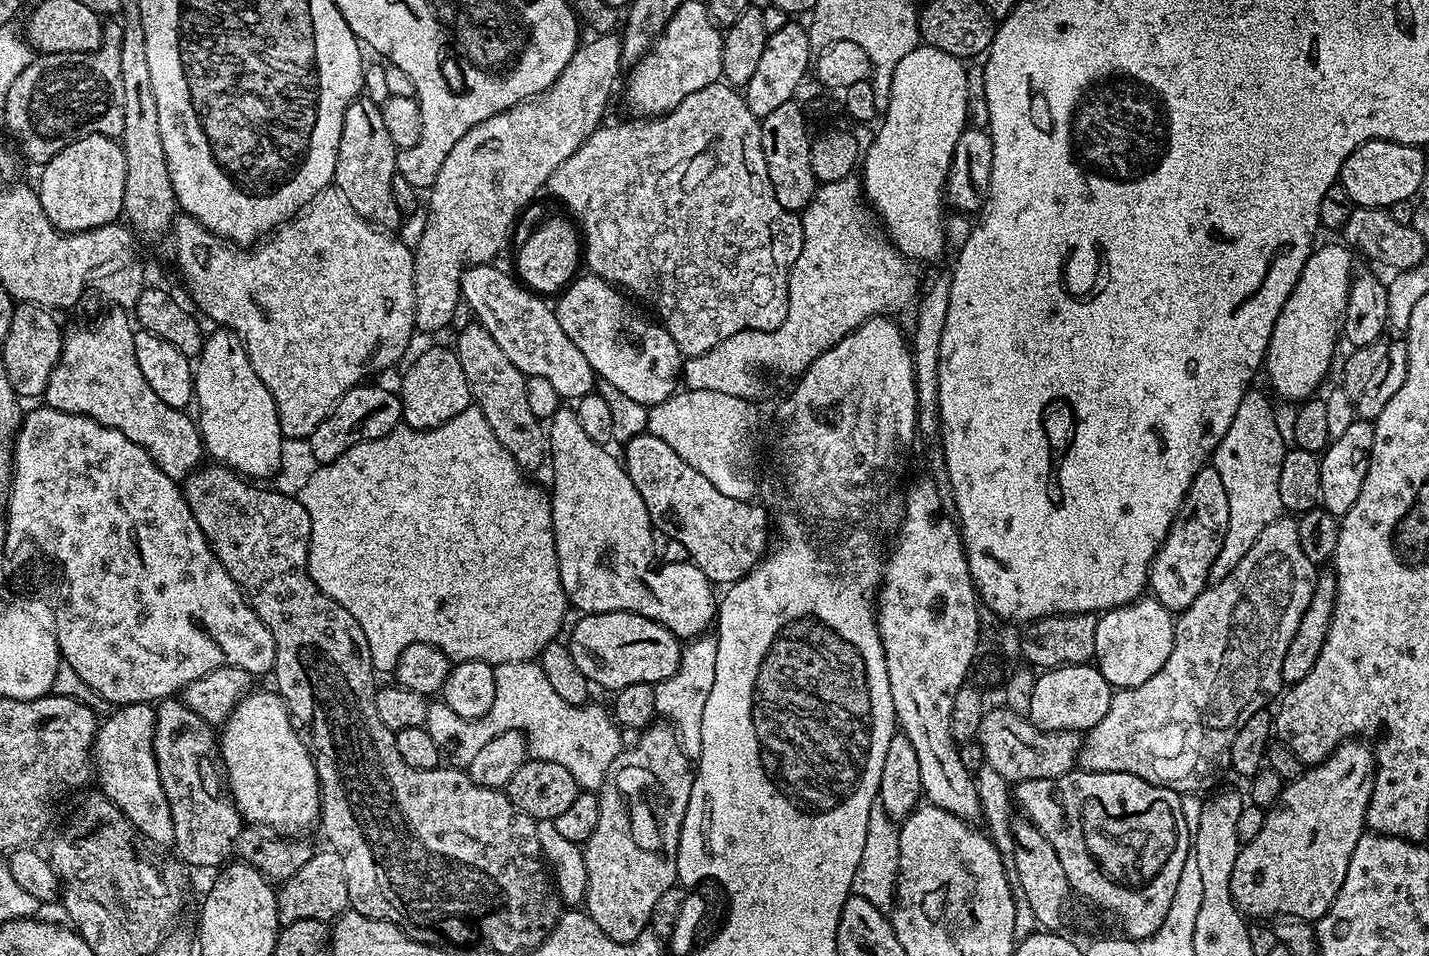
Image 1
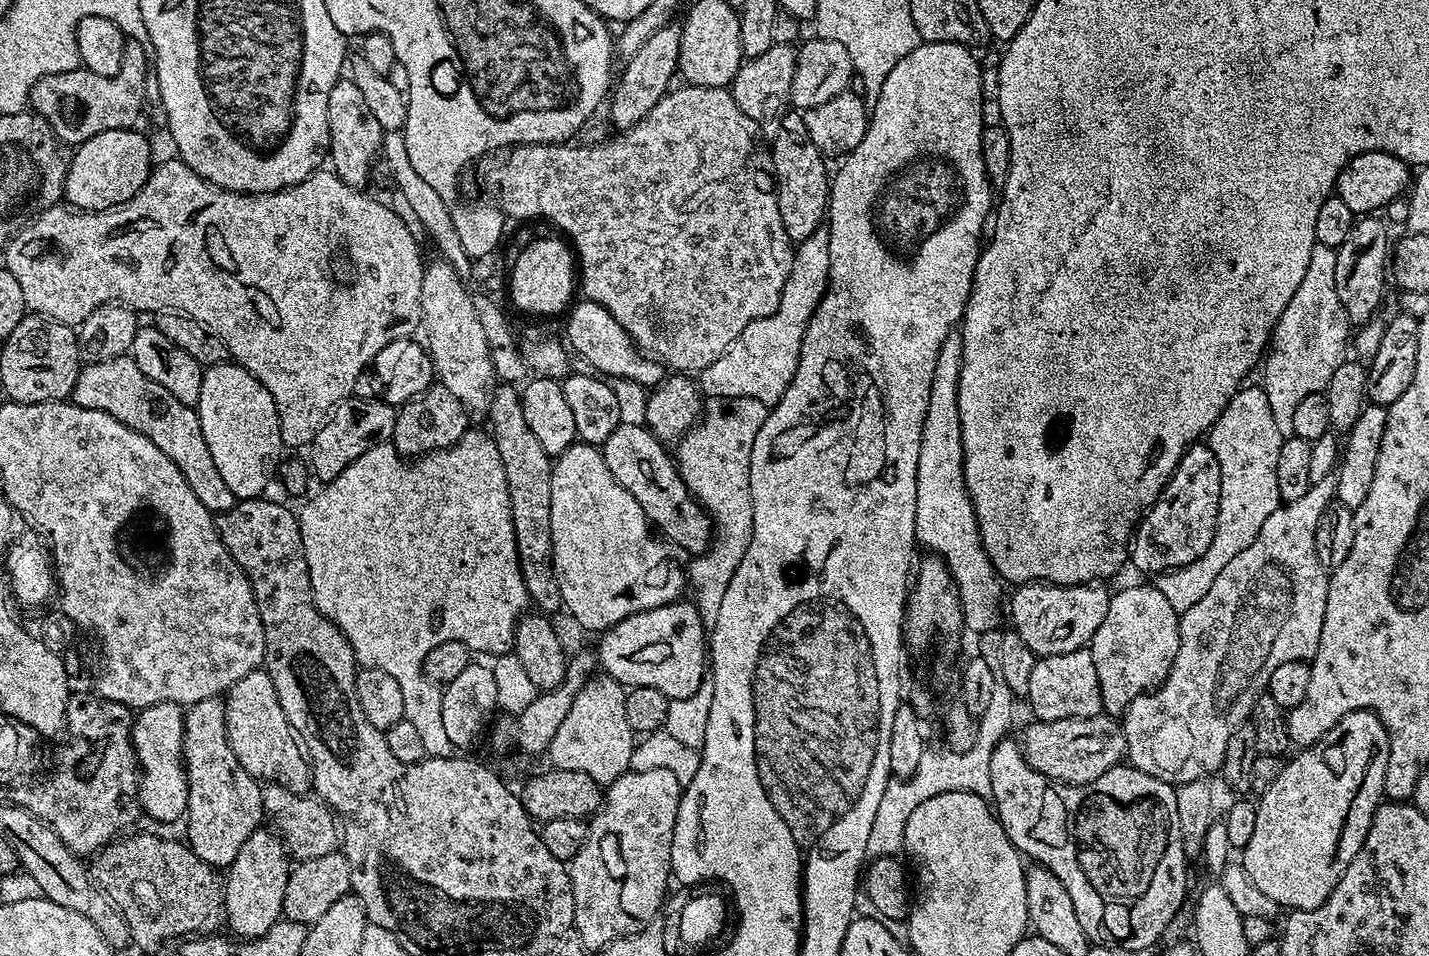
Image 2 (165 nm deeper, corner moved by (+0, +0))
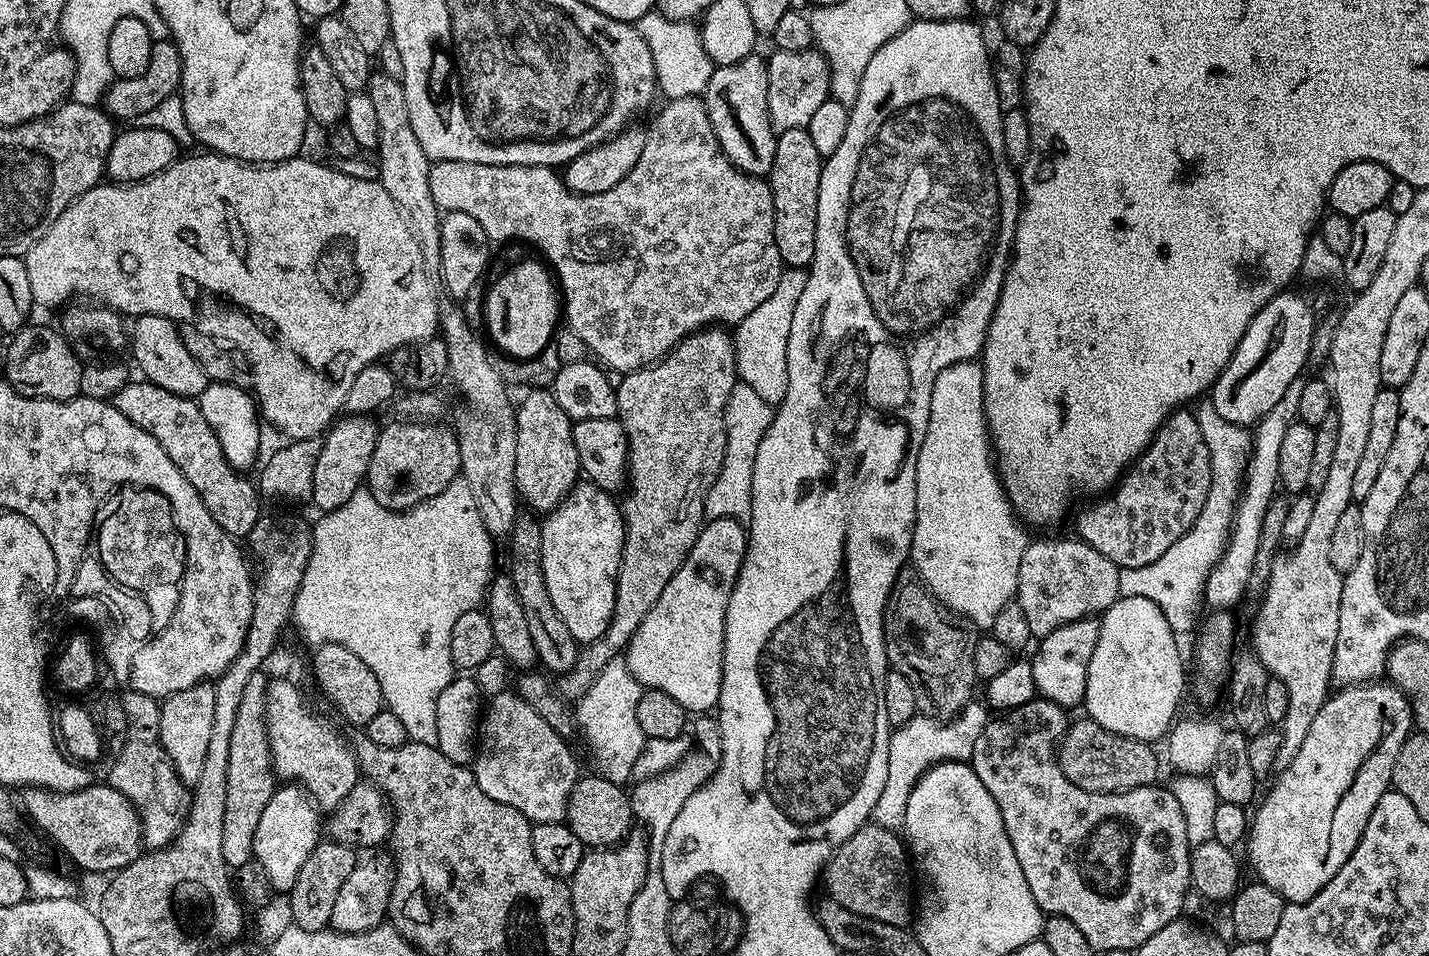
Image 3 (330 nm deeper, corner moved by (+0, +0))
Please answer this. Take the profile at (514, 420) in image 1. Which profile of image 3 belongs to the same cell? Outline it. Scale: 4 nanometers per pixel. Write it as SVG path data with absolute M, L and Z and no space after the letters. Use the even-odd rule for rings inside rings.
M517 515L512 527L510 575L514 582L514 590L518 590L518 602L522 602L522 611L526 613L526 626L530 629L530 638L534 641L537 661L541 665L544 663L543 667L549 673L563 674L574 666L578 655L578 645L574 634L570 634L570 630L566 630L566 622L562 622L562 618L558 618L558 610L554 610L554 602L550 602L550 590L546 590L546 578L542 574L541 521L531 515L528 516Z

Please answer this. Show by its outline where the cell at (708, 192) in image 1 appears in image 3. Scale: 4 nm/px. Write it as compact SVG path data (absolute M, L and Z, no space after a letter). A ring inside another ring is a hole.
M700 96L669 100L665 108L656 116L652 128L647 129L646 150L642 150L642 158L638 158L634 170L614 186L614 190L606 190L602 194L579 196L574 194L564 184L561 173L554 168L542 166L522 166L521 164L475 164L474 162L458 162L457 160L438 160L429 167L430 194L440 207L441 213L462 211L470 214L485 230L489 241L521 240L524 244L533 244L539 255L550 265L559 291L562 293L562 316L567 327L582 338L589 353L605 369L613 373L627 374L637 372L640 368L656 363L667 356L685 336L699 332L709 326L735 326L751 314L770 294L774 294L774 286L778 286L782 265L778 254L778 242L774 242L774 198L772 186L767 179L751 176L738 170L726 158L710 120L706 114L706 106Z

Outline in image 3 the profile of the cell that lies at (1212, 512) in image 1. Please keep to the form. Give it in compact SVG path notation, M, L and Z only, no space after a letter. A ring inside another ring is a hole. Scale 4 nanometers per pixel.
M1174 411L1164 420L1164 425L1156 431L1152 441L1148 443L1146 451L1144 451L1132 464L1132 467L1127 469L1124 475L1120 477L1114 490L1109 491L1106 498L1097 499L1100 500L1097 504L1090 505L1089 508L1077 518L1075 535L1083 540L1084 543L1094 546L1094 550L1098 550L1098 554L1106 554L1106 558L1110 558L1110 562L1114 562L1119 569L1133 568L1134 566L1150 566L1150 562L1154 562L1154 558L1159 558L1161 554L1166 554L1166 550L1170 550L1170 546L1174 546L1174 542L1178 542L1178 538L1182 538L1182 534L1186 534L1186 530L1190 530L1190 526L1194 526L1198 514L1202 514L1202 506L1206 506L1206 494L1210 494L1211 477L1210 450L1206 450L1206 438L1202 438L1202 426L1198 426L1195 411Z

